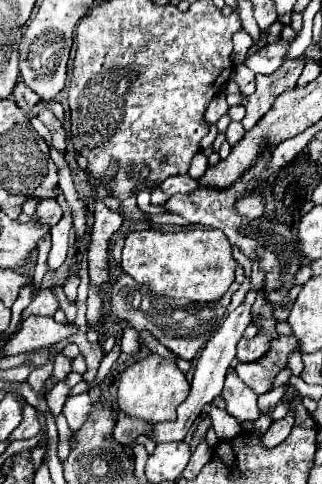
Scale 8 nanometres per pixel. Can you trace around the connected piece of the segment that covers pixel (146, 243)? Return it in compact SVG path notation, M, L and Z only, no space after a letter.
M183 229L177 233L135 231L125 237L121 267L137 283L147 285L153 293L209 303L221 299L235 279L237 261L231 255L231 243L219 229Z

